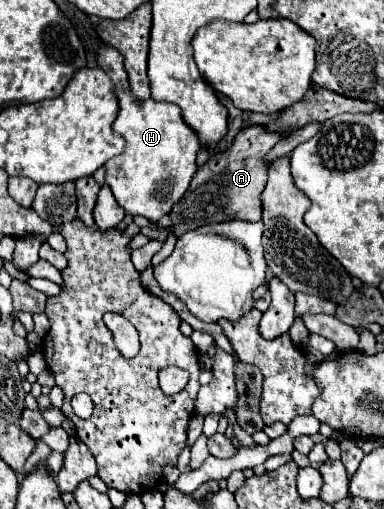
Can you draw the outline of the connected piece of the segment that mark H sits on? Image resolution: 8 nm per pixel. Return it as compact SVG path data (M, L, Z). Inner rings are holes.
M100 43L96 61L114 83L114 93L120 101L120 113L114 121L114 131L126 139L124 153L112 157L104 165L106 185L126 213L144 215L149 219L152 229L162 229L157 225L158 219L166 215L184 195L196 173L196 153L200 149L198 135L186 125L178 105L154 99L138 99L132 95L124 69L124 57L116 49Z

